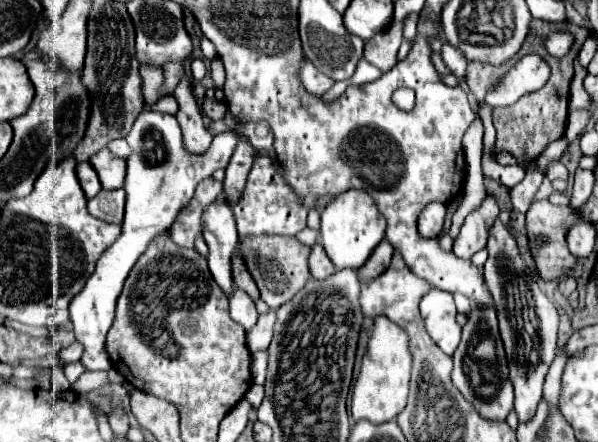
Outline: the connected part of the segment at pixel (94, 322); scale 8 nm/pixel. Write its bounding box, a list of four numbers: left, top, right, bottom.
[70,109,238,371]

